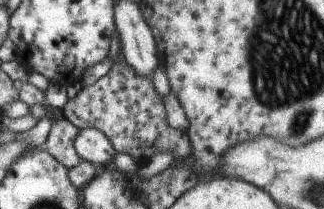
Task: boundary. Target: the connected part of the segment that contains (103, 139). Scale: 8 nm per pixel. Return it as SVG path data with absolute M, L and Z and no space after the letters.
M83 128L74 141L77 155L89 163L99 167L110 166L117 155L109 138L98 129Z

